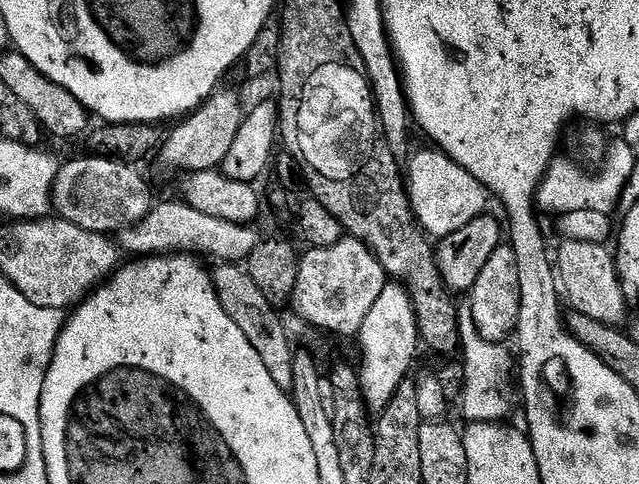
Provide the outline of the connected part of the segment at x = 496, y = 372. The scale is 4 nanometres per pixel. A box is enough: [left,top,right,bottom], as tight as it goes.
[457,302,513,422]

